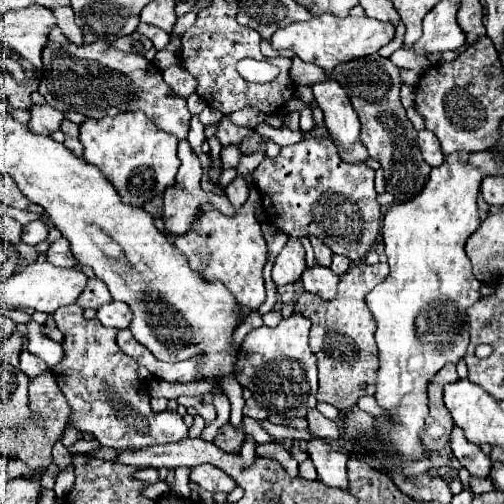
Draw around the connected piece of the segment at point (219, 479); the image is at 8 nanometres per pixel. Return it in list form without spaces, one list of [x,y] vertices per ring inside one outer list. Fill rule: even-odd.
[[[212,465],[194,467],[190,479],[210,493],[218,493],[218,491],[230,493],[236,487],[236,481],[230,475],[226,475],[224,471],[220,471],[218,467],[212,467]]]

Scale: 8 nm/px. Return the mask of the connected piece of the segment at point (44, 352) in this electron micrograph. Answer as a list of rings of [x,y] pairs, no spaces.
[[[34,321],[28,323],[28,351],[38,355],[40,359],[44,359],[48,367],[54,367],[54,363],[58,363],[62,357],[62,345],[44,337],[42,325],[38,325]]]

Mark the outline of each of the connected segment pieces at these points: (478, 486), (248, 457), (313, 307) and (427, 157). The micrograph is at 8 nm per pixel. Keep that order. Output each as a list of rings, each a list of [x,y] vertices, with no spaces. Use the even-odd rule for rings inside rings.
[[[470,477],[470,491],[472,491],[474,495],[486,493],[486,491],[490,491],[490,489],[494,489],[492,479],[476,479],[476,477]]]
[[[246,435],[245,441],[241,448],[240,456],[244,463],[249,465],[256,457],[256,452],[254,450],[256,448],[256,443],[251,435]]]
[[[388,263],[376,265],[354,265],[348,269],[346,275],[340,277],[338,283],[338,297],[332,301],[322,301],[316,295],[302,293],[294,305],[294,311],[306,315],[312,321],[310,329],[310,349],[318,357],[318,401],[330,403],[336,409],[352,407],[360,397],[374,395],[376,385],[376,321],[366,305],[366,293],[370,293],[380,281],[388,277]]]
[[[424,129],[424,131],[418,133],[418,147],[420,147],[420,151],[422,151],[424,161],[426,161],[430,167],[442,165],[444,155],[442,155],[440,143],[438,143],[438,139],[436,139],[436,135],[434,135],[432,131]]]

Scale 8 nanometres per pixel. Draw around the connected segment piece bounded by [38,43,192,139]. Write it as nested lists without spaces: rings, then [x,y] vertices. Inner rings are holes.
[[[48,43],[44,47],[44,77],[38,87],[40,95],[46,99],[46,103],[62,113],[66,111],[78,111],[86,117],[104,117],[104,115],[118,115],[122,111],[144,111],[150,119],[156,119],[156,125],[168,133],[174,133],[178,139],[186,139],[188,127],[190,127],[190,111],[186,109],[186,99],[178,97],[170,85],[164,83],[162,71],[154,67],[152,61],[148,61],[144,55],[138,53],[124,53],[116,51],[112,43],[92,43],[76,47],[74,43],[60,47],[56,43]]]

